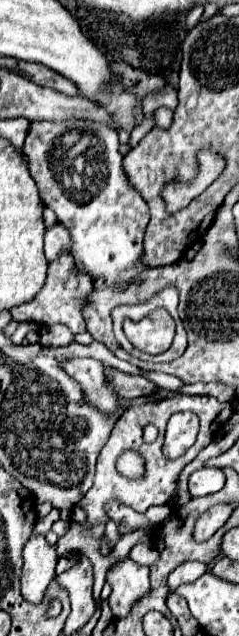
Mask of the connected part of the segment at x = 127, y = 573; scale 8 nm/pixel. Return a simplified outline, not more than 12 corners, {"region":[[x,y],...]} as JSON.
{"region":[[126,559],[110,569],[110,609],[122,619],[150,591],[150,569]]}

